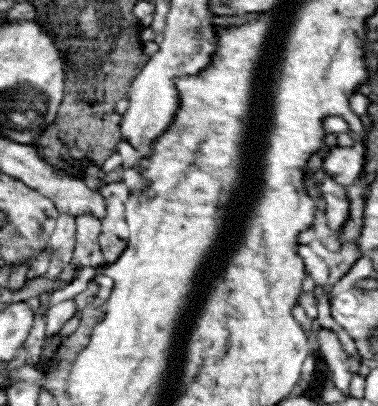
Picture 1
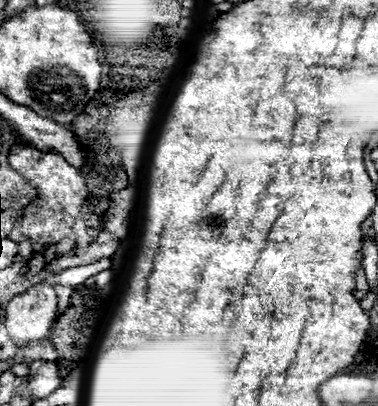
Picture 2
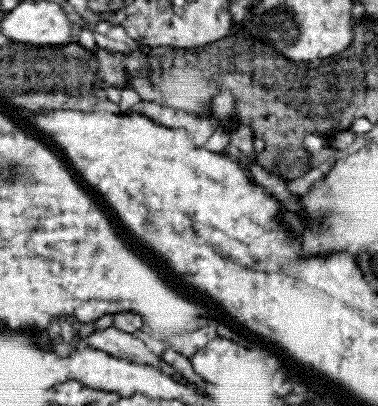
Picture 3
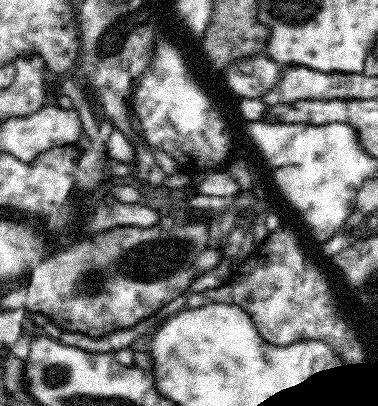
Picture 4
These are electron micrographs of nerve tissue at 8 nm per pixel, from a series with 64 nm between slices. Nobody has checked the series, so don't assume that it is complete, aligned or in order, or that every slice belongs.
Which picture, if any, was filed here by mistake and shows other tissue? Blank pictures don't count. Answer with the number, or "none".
4

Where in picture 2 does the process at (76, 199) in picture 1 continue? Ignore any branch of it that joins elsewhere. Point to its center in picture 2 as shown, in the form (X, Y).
(51, 137)

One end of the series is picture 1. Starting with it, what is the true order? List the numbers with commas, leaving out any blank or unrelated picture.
1, 2, 3

